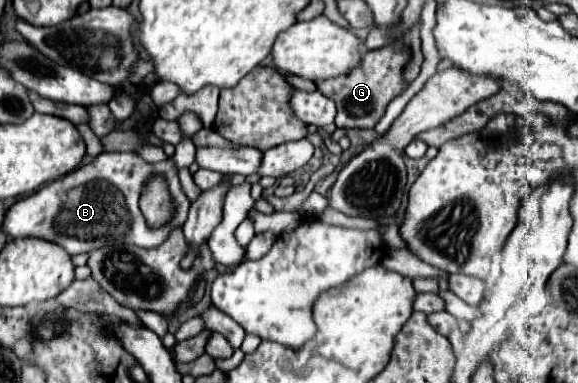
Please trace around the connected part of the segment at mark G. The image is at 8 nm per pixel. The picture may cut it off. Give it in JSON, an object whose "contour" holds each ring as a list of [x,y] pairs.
{"contour":[[[383,47],[377,51],[367,51],[363,55],[363,65],[353,69],[349,75],[337,79],[317,81],[317,89],[337,103],[337,127],[343,129],[373,129],[375,123],[383,117],[385,107],[397,95],[401,95],[409,83],[403,79],[403,69],[411,61],[411,49],[393,49]]]}

